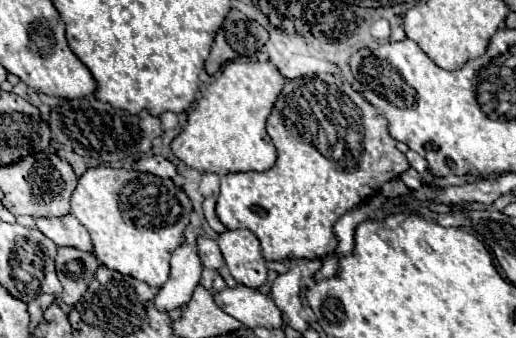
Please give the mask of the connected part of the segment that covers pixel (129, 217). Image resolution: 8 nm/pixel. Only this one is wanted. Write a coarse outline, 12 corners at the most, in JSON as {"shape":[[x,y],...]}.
{"shape":[[88,168],[72,214],[104,266],[156,288],[190,198],[170,178]]}

